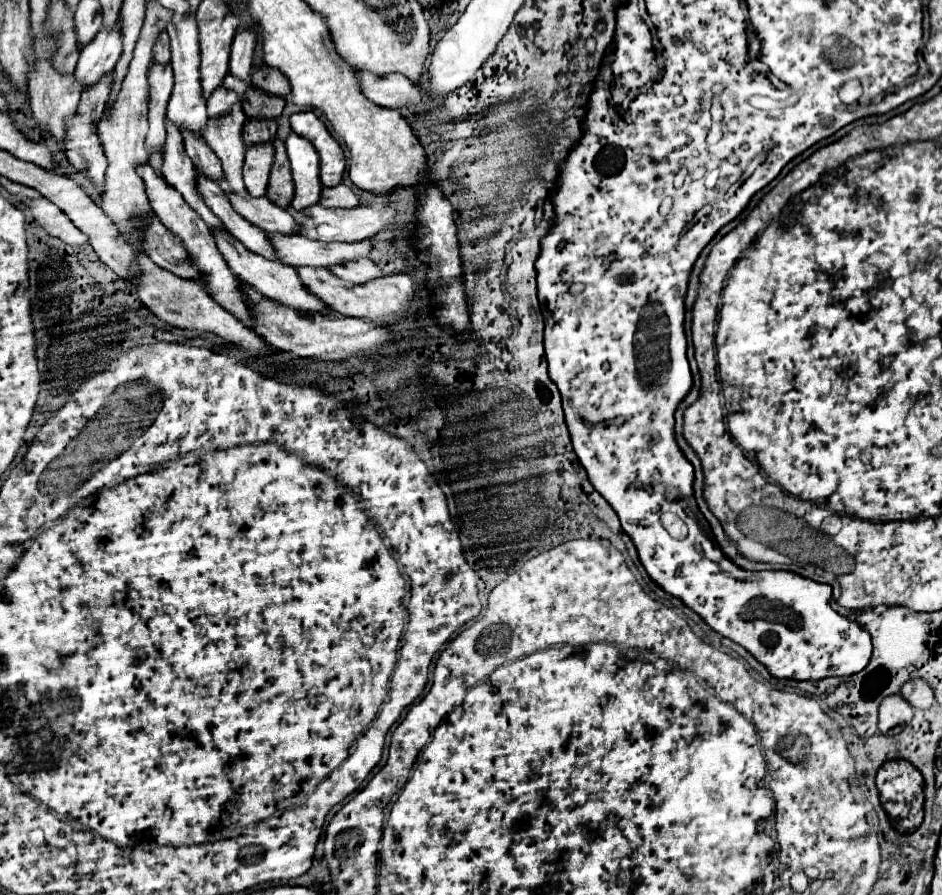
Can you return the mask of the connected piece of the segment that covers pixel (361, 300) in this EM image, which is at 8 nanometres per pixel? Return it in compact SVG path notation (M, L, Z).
M299 268L299 276L303 276L303 284L315 292L325 304L331 304L331 310L343 314L343 316L355 316L355 318L365 318L371 322L381 322L387 316L403 314L411 302L413 302L413 280L409 272L399 272L399 274L389 274L381 276L375 280L369 280L367 284L347 284L333 276L327 268Z

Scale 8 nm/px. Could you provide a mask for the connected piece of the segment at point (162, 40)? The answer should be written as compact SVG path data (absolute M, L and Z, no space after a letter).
M163 32L163 36L159 36L159 40L157 40L157 44L155 44L153 58L155 58L155 62L165 64L165 66L171 62L171 46L169 46L169 36L167 36L167 32Z

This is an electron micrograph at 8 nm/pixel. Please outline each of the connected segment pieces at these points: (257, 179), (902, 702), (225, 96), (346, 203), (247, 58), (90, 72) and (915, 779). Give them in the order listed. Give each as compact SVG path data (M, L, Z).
M259 144L259 146L247 148L245 164L243 164L243 178L245 178L245 188L251 196L267 194L273 158L275 158L273 144Z
M891 694L879 706L879 732L887 734L891 728L907 724L911 716L913 716L913 706L901 694Z
M219 86L219 90L215 90L215 92L211 94L211 98L207 100L207 114L209 114L209 118L221 116L221 114L227 112L237 100L239 100L239 98L237 98L235 92L229 92L229 90L225 90L223 86Z
M337 184L333 188L323 188L321 204L325 208L355 208L359 204L359 196L345 184Z
M243 30L235 34L231 44L231 56L229 56L229 74L241 80L249 80L251 74L251 60L253 60L253 48L255 48L255 34L249 30Z
M119 22L111 32L99 32L87 48L81 48L81 56L77 62L77 68L73 72L75 82L79 82L83 88L97 84L103 76L111 74L111 68L115 68L115 60L119 60L119 52L123 50L119 40Z
M889 760L877 772L877 788L881 796L881 804L893 824L893 828L901 834L915 832L923 822L923 776L921 772L907 760Z

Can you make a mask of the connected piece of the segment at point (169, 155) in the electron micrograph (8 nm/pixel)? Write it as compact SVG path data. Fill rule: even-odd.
M167 124L167 148L163 148L163 176L183 200L203 218L209 230L225 230L223 222L209 210L197 188L197 172L183 152L183 138Z

